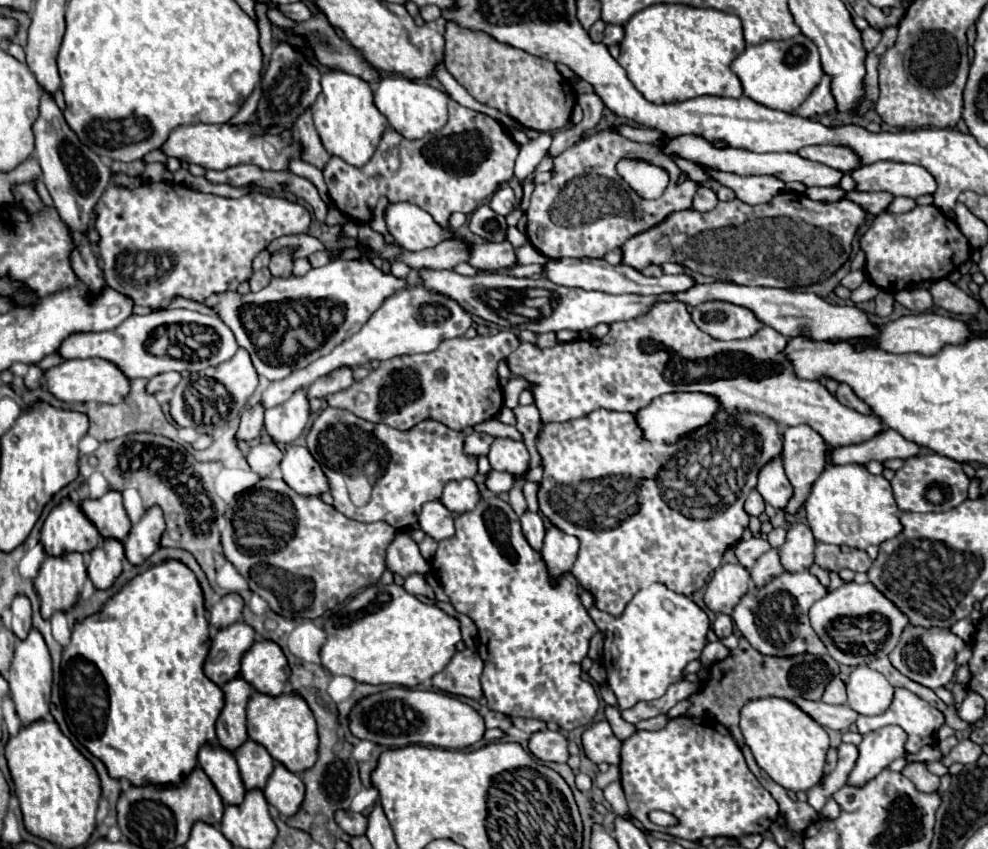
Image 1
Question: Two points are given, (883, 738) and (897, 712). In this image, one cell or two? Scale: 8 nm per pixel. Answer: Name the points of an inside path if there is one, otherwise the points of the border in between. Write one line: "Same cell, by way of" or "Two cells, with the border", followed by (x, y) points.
Two cells, with the border (862, 734), (871, 733), (888, 725), (899, 725), (908, 733), (908, 742), (905, 746), (908, 752)

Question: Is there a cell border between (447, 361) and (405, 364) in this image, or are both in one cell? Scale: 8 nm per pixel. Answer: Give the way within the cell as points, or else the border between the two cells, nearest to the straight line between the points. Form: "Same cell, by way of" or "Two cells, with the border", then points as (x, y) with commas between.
Same cell, by way of (441, 357)

